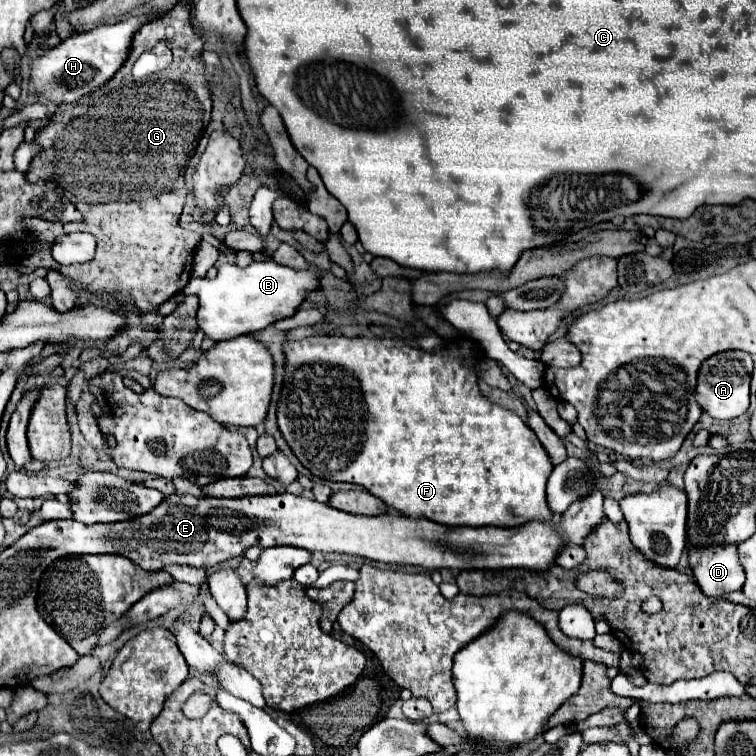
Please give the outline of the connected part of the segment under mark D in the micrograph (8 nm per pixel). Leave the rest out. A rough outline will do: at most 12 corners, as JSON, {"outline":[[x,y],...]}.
{"outline":[[734,544],[686,550],[706,596],[742,588],[744,570]]}

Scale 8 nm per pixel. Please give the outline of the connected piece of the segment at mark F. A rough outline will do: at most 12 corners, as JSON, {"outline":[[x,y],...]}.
{"outline":[[282,346],[316,478],[446,526],[552,518],[484,350]]}

